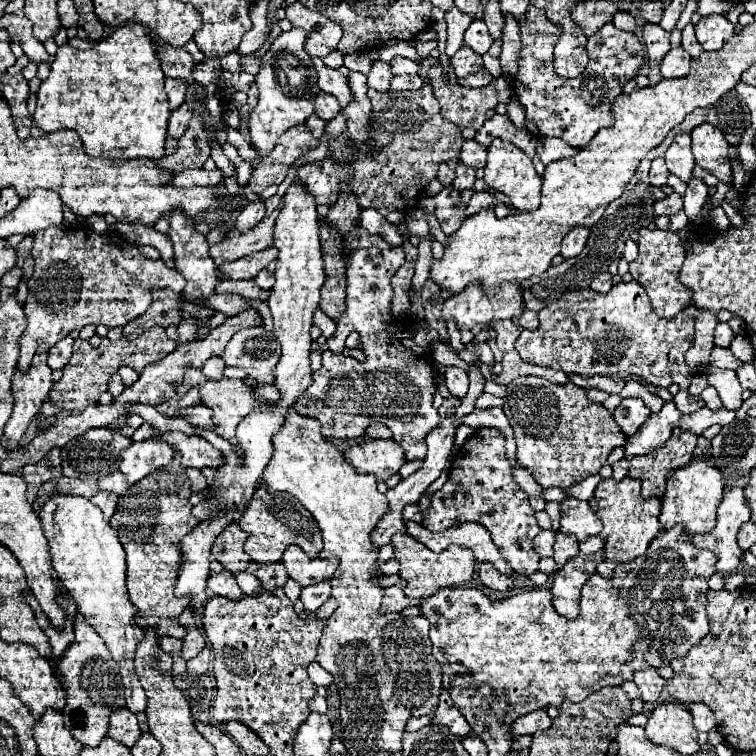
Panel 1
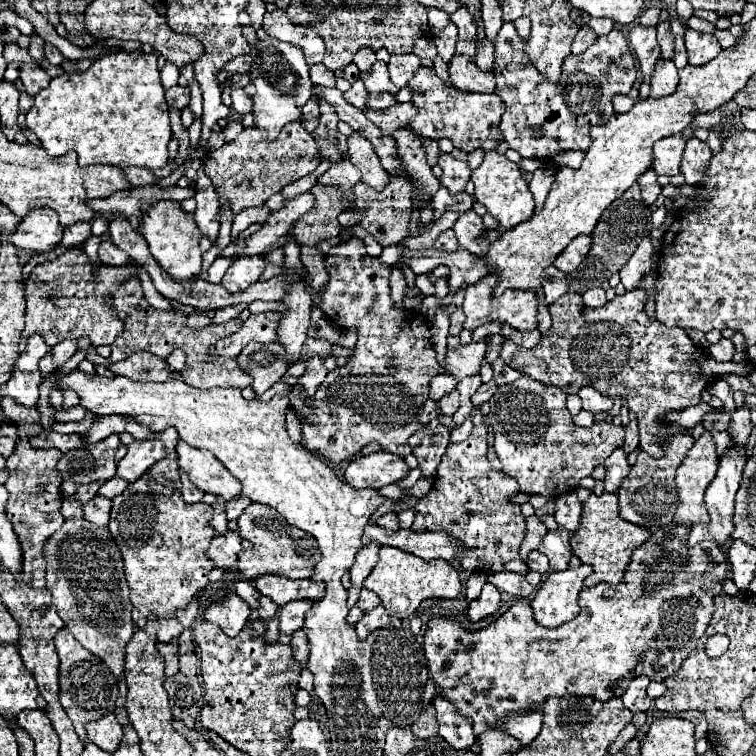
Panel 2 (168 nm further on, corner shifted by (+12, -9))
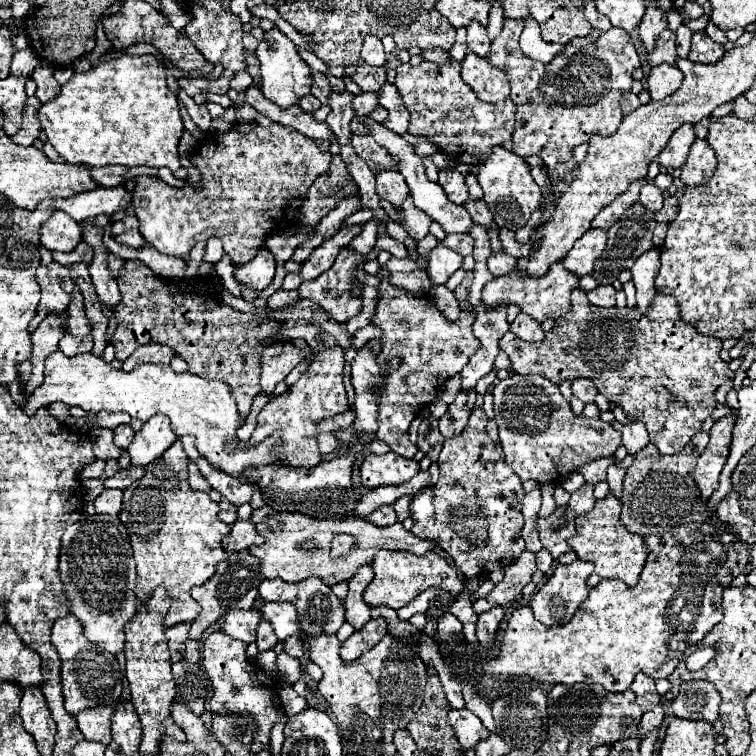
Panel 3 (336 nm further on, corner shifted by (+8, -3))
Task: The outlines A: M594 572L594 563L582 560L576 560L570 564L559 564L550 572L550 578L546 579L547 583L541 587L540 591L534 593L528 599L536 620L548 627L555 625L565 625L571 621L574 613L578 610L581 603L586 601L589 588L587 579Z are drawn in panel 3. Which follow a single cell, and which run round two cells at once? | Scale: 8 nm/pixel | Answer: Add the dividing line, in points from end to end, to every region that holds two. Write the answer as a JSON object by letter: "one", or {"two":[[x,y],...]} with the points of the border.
{"A":"one"}

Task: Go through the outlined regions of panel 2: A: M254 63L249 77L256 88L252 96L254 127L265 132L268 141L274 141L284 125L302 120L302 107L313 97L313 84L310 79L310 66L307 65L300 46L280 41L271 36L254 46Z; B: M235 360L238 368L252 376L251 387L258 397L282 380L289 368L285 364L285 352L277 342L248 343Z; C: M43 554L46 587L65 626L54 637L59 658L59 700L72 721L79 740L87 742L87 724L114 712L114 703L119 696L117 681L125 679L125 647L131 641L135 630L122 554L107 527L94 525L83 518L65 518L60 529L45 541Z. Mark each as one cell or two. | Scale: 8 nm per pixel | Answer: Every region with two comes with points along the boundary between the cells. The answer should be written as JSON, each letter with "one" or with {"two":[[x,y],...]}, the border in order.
{"A":"one","B":"one","C":{"two":[[65,625],[68,631],[85,648],[103,662],[117,680]]}}

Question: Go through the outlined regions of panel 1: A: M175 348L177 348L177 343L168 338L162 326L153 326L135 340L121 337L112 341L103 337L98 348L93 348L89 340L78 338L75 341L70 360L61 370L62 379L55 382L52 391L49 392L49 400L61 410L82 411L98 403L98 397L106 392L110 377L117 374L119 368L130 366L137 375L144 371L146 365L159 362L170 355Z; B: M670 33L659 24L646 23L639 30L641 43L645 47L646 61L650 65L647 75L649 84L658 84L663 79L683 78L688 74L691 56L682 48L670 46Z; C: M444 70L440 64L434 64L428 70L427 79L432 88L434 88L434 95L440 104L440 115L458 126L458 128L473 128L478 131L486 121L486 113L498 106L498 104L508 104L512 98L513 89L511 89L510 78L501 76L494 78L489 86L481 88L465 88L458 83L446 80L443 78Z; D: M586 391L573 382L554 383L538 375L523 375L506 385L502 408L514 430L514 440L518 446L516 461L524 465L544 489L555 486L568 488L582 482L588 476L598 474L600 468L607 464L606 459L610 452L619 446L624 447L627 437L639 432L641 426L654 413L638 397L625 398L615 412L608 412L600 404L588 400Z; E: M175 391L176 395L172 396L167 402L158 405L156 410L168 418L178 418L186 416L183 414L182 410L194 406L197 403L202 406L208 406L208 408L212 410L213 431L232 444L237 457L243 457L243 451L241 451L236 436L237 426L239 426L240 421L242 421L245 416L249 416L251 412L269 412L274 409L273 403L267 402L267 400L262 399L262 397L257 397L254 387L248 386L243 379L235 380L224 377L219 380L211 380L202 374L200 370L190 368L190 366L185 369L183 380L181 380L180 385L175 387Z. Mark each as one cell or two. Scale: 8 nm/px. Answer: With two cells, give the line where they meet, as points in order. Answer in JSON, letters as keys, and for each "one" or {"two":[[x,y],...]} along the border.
{"A":"one","B":{"two":[[671,49],[663,56],[659,64],[662,79]]},"C":"one","D":{"two":[[613,412],[612,415],[615,422],[626,437]]},"E":{"two":[[176,395],[186,393],[191,388],[194,388],[198,393],[198,402]]}}

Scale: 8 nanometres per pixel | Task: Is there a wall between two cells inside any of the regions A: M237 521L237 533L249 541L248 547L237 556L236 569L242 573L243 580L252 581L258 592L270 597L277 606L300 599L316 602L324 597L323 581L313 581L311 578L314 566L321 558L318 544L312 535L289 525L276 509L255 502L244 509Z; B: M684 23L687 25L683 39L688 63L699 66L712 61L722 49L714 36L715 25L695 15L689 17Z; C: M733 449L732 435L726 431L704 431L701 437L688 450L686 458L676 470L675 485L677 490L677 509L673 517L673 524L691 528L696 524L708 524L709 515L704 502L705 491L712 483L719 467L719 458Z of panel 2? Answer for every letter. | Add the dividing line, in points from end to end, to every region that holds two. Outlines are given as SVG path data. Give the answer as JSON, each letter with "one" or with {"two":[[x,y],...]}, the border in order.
{"A":{"two":[[310,578],[290,578],[274,572],[267,572],[252,581]]},"B":{"two":[[687,28],[700,31],[713,34]]},"C":{"two":[[709,432],[715,446],[715,453],[719,457]]}}

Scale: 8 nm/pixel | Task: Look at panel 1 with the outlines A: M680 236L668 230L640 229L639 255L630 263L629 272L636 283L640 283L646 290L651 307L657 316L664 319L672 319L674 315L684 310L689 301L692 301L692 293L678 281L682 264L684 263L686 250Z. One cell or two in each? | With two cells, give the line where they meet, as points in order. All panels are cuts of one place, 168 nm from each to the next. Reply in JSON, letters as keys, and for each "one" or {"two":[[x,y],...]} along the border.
{"A":"one"}

